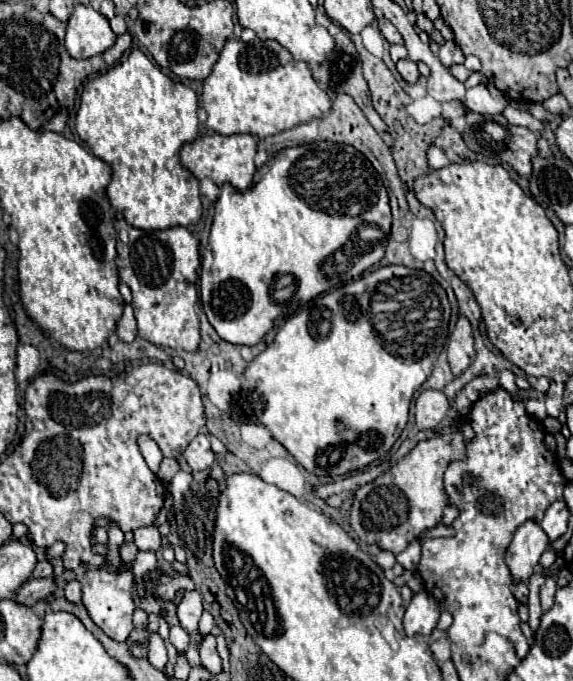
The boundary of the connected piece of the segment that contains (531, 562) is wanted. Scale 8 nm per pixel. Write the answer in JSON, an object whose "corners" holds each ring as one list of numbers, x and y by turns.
{"corners":[[524,522,524,526,516,530,506,552,506,564,514,576,514,582,530,578,548,544,548,534,544,534,538,522]]}

